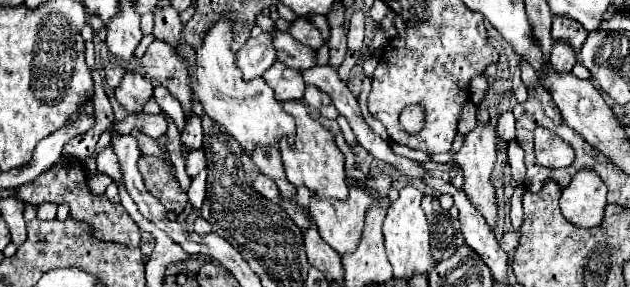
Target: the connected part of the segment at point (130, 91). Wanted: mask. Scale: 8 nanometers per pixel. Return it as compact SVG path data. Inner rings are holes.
M125 73L121 85L115 89L115 99L125 107L129 115L143 113L143 105L153 95L153 83L137 73Z

